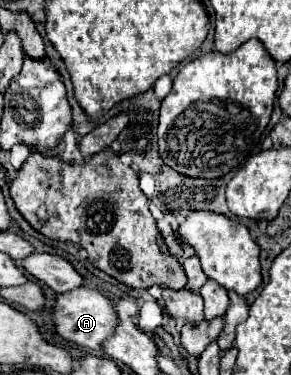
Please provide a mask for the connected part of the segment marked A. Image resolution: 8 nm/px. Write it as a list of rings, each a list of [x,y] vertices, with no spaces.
[[[81,286],[79,290],[71,290],[71,294],[57,296],[53,322],[55,322],[57,332],[65,340],[71,340],[71,342],[85,346],[85,348],[91,348],[91,350],[101,350],[103,342],[107,338],[111,338],[111,334],[115,334],[119,316],[117,316],[117,310],[115,310],[111,298],[107,298],[99,290],[91,290],[91,288]]]

